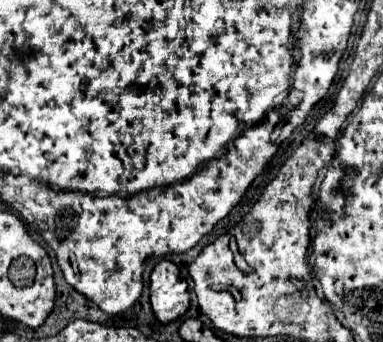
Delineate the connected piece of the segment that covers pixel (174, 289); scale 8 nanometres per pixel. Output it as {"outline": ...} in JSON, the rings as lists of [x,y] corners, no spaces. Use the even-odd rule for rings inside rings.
{"outline":[[[162,260],[154,268],[150,276],[150,304],[154,316],[162,324],[178,320],[182,314],[186,314],[190,306],[188,284],[174,262]]]}

